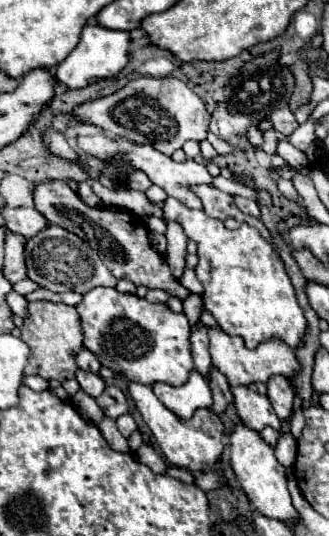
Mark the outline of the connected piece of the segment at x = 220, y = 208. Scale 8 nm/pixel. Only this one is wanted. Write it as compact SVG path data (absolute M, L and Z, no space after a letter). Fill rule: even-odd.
M195 185L195 195L201 199L203 203L203 211L209 215L209 217L215 217L215 219L227 219L227 217L235 217L239 223L249 223L253 227L257 227L261 231L261 235L273 243L269 231L265 229L265 225L259 221L259 219L253 219L253 217L247 217L245 213L241 213L235 205L233 205L233 197L227 195L227 193L221 193L219 189L215 189L213 185Z

